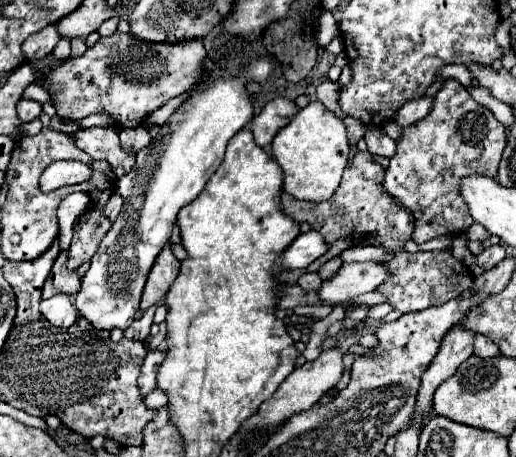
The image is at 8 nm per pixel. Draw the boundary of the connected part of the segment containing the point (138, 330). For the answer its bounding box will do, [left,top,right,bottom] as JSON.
[124,306,156,342]

